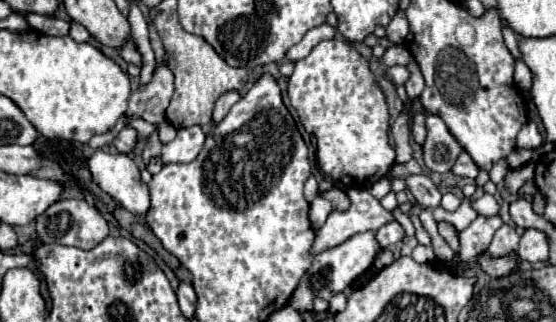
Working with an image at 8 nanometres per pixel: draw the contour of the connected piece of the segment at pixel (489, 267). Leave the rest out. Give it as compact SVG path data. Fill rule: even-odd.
M483 253L479 257L479 265L485 273L489 273L491 277L503 277L503 275L509 275L515 271L515 263L517 263L517 253L511 253L507 257L499 257L499 259L493 259L489 257L487 253Z

